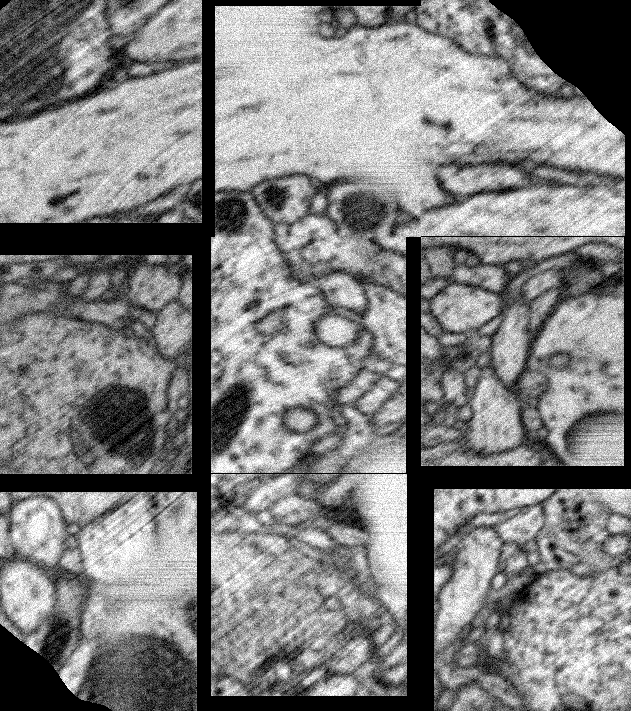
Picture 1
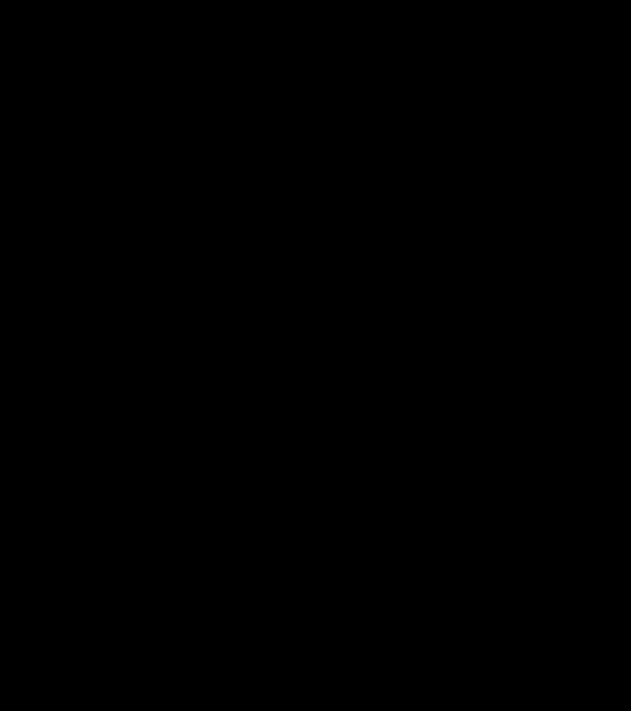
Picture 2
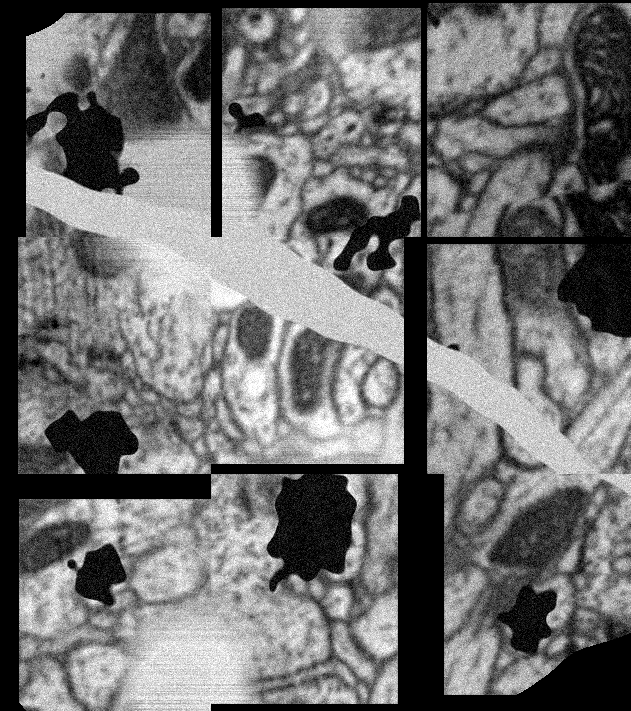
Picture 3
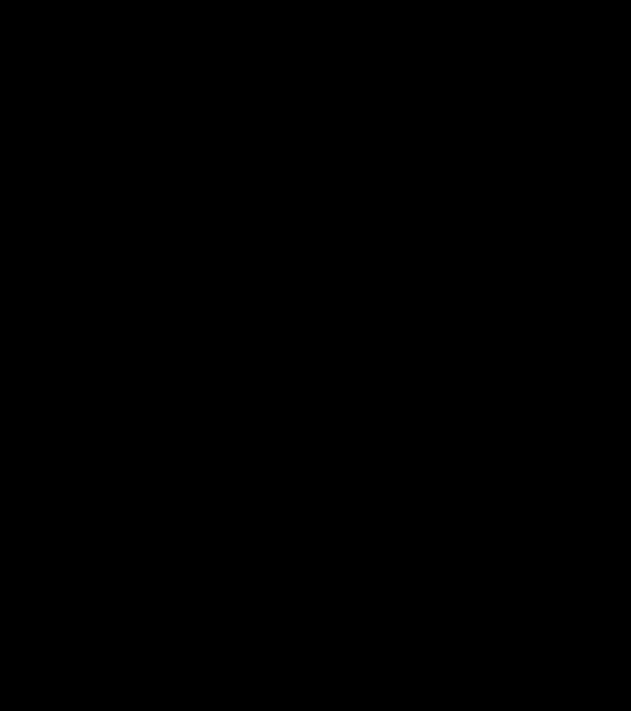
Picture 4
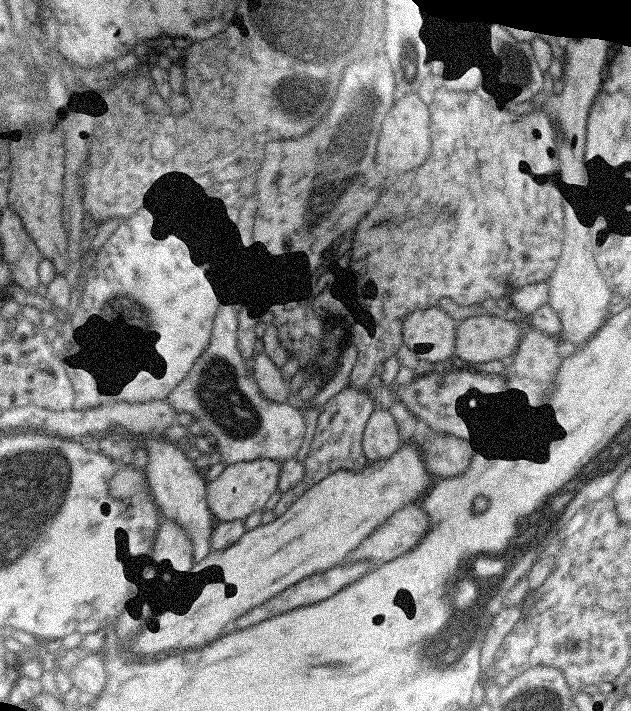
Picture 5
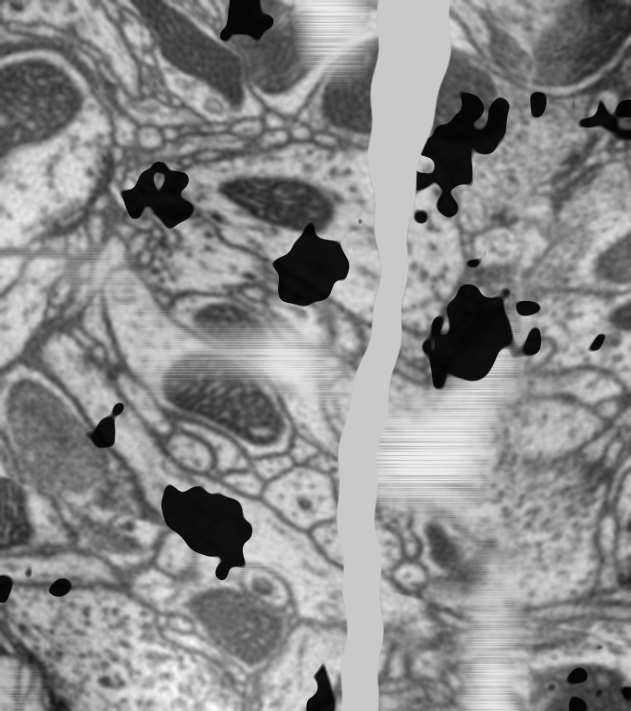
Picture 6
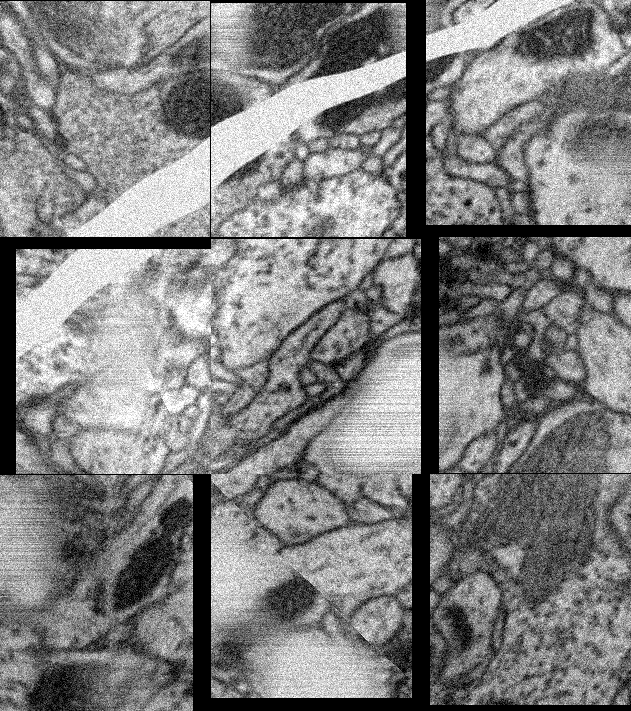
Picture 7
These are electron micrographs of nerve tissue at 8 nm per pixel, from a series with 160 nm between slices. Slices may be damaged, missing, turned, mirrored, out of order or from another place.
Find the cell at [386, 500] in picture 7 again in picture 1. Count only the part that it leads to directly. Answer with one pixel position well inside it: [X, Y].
[364, 214]

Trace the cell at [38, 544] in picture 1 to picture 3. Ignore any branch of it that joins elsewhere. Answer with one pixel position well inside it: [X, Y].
[93, 670]

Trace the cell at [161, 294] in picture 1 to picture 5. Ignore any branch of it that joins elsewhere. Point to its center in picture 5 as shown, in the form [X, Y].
[481, 338]

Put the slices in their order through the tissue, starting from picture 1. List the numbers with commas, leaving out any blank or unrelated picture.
1, 5, 3, 6, 7

